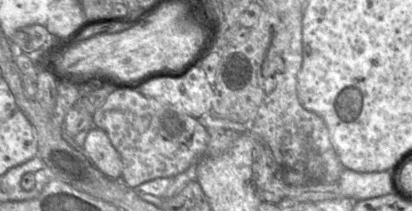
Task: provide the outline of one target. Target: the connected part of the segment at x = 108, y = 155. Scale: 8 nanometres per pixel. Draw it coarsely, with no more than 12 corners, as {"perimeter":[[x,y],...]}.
{"perimeter":[[103,130],[82,148],[106,177],[120,179],[121,157]]}

